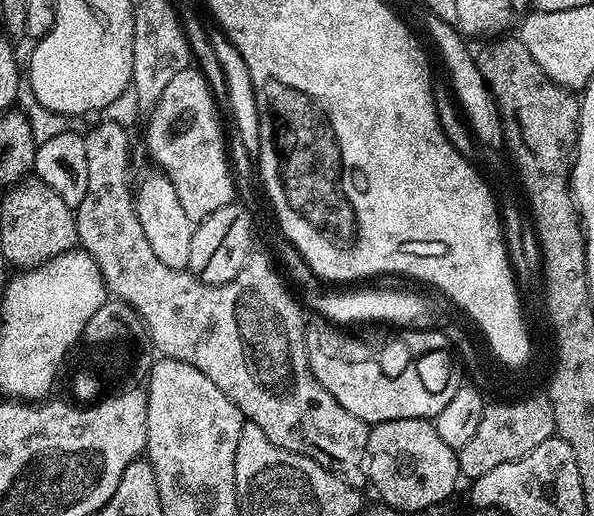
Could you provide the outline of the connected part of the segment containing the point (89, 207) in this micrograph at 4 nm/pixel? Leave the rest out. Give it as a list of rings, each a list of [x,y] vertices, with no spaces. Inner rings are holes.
[[[105,119],[103,123],[84,136],[90,179],[86,181],[86,198],[82,198],[75,213],[79,247],[94,258],[109,293],[133,308],[129,309],[148,331],[157,349],[152,348],[163,359],[181,360],[202,370],[238,406],[245,421],[257,424],[276,448],[297,454],[307,449],[325,468],[342,470],[345,477],[352,478],[356,468],[363,469],[368,462],[369,425],[338,406],[336,399],[316,383],[308,361],[310,340],[306,328],[304,332],[305,313],[297,297],[288,293],[290,288],[284,276],[271,264],[272,269],[267,258],[260,254],[253,255],[239,279],[219,286],[204,284],[191,271],[162,266],[154,250],[150,250],[150,242],[146,242],[146,234],[136,217],[134,188],[130,180],[128,184],[129,133],[113,120]]]

